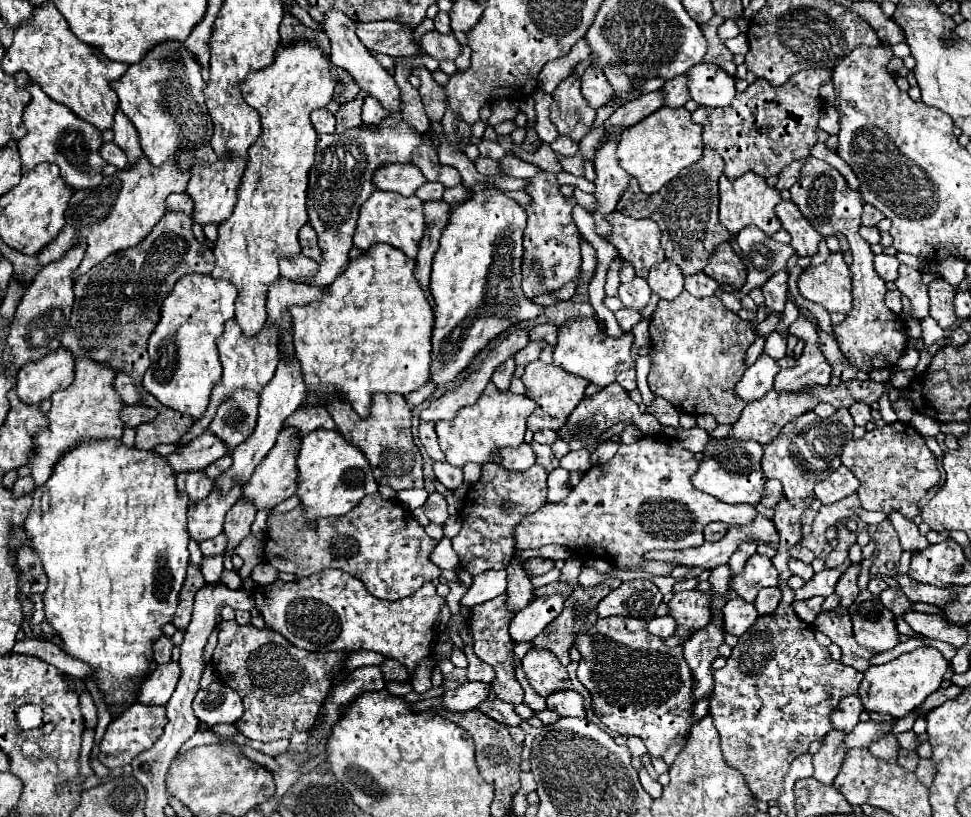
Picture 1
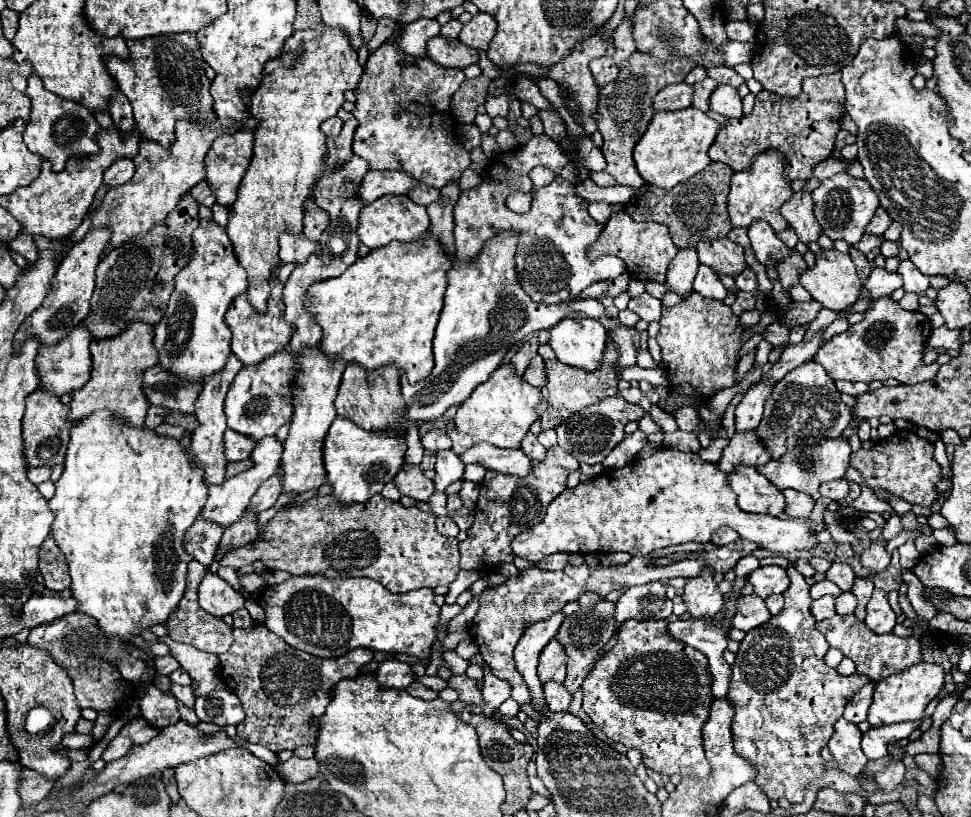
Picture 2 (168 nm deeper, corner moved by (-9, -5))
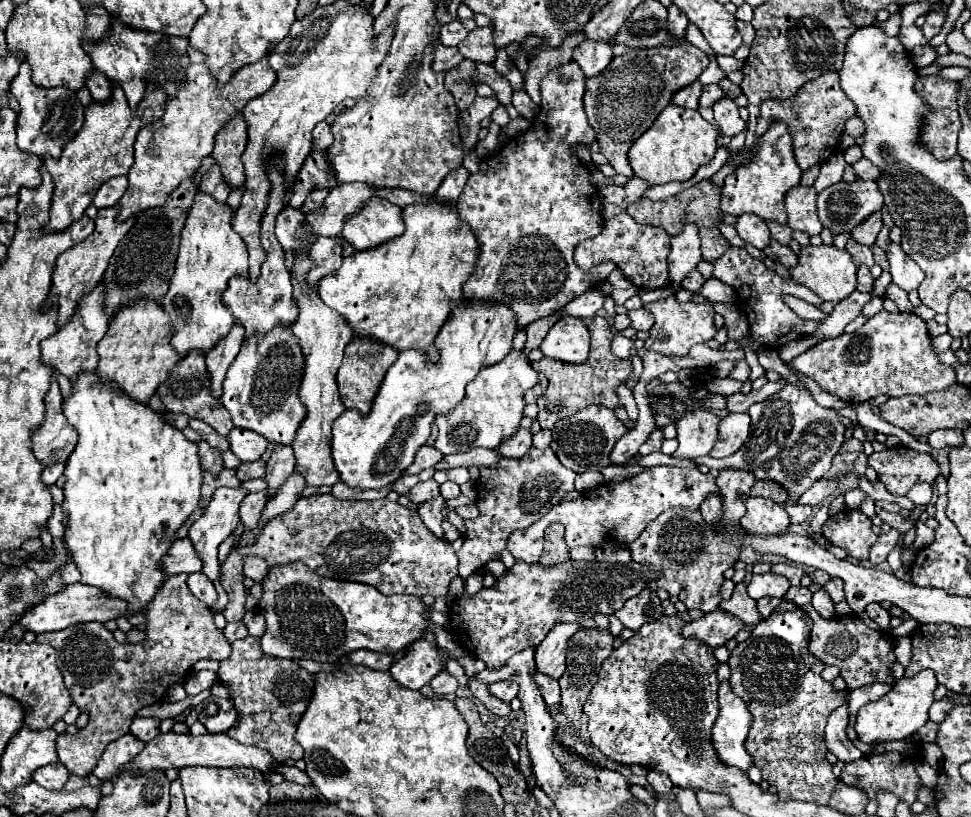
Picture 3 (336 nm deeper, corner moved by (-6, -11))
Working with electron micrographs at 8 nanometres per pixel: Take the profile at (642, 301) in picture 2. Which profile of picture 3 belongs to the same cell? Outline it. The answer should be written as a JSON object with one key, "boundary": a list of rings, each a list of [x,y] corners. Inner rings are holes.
{"boundary":[[[640,307],[636,311],[628,311],[628,317],[636,331],[650,331],[650,327],[654,325],[654,315],[650,311],[646,311],[644,307]]]}

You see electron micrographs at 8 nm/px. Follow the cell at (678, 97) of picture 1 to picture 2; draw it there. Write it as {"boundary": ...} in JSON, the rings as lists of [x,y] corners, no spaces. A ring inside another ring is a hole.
{"boundary":[[[705,77],[703,81],[693,85],[693,101],[691,107],[701,109],[701,111],[709,111],[709,95],[713,93],[713,89],[717,87],[717,81]]]}

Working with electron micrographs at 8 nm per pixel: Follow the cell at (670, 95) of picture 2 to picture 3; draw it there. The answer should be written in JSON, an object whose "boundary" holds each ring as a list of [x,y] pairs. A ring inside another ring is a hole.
{"boundary":[[[696,81],[684,89],[680,89],[674,97],[672,97],[672,103],[674,105],[680,105],[680,107],[688,107],[688,109],[698,109],[698,99],[702,95],[702,83]]]}

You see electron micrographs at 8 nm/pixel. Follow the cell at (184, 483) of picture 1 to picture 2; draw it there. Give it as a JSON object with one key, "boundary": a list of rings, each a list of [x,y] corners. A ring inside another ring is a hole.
{"boundary":[[[231,355],[229,361],[227,361],[227,367],[217,373],[217,377],[209,377],[205,383],[203,383],[203,389],[195,401],[195,417],[199,421],[199,427],[191,433],[191,443],[189,443],[189,449],[187,453],[191,457],[195,457],[195,461],[201,463],[201,469],[205,471],[203,479],[207,485],[221,485],[225,481],[225,465],[227,465],[227,459],[223,455],[223,433],[227,429],[227,421],[225,421],[225,413],[223,413],[223,401],[225,401],[225,395],[227,395],[227,389],[229,385],[233,383],[235,375],[239,373],[243,365],[239,365],[239,361]]]}

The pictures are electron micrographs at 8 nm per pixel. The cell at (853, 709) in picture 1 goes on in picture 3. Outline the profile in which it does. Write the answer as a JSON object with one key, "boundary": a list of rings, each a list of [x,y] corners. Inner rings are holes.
{"boundary":[[[874,683],[874,685],[864,685],[864,687],[858,687],[850,693],[850,713],[858,713],[858,709],[870,701],[876,701],[880,697],[884,697],[888,691],[892,689],[890,683]]]}

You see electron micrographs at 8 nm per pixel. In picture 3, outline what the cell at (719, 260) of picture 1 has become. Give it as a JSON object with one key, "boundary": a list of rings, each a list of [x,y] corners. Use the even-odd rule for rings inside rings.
{"boundary":[[[700,229],[700,239],[702,239],[702,259],[710,263],[722,257],[730,247],[730,243],[722,237],[718,229]]]}

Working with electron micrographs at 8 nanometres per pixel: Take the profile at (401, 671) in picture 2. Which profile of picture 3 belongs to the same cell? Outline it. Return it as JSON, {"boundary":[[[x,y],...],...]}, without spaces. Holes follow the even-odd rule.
{"boundary":[[[422,637],[416,639],[416,643],[408,647],[406,655],[390,667],[390,673],[400,685],[408,689],[422,689],[444,667],[446,661],[440,657],[440,649]]]}

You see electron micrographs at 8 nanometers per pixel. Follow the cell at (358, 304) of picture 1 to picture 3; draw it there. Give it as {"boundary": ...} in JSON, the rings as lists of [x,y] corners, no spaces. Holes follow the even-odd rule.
{"boundary":[[[430,197],[432,203],[416,203],[412,207],[402,209],[404,219],[404,235],[382,243],[380,247],[372,247],[372,251],[354,251],[350,257],[344,257],[340,271],[336,275],[328,275],[318,283],[320,299],[342,313],[356,335],[374,337],[386,345],[404,349],[422,349],[428,353],[432,361],[438,359],[436,351],[436,335],[440,327],[450,319],[456,303],[462,299],[462,285],[470,277],[470,271],[476,269],[478,263],[478,241],[468,223],[458,219],[456,207],[444,207],[444,203],[436,203],[436,197]]]}

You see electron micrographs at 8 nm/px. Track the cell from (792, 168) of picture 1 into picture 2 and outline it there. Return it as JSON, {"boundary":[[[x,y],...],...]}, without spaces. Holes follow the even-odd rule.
{"boundary":[[[825,159],[825,161],[821,161],[819,165],[815,165],[815,169],[813,169],[813,179],[819,179],[819,181],[823,181],[823,179],[827,179],[827,177],[831,177],[831,175],[835,175],[835,173],[841,173],[841,171],[845,171],[845,163],[843,161],[835,161],[835,159]]]}

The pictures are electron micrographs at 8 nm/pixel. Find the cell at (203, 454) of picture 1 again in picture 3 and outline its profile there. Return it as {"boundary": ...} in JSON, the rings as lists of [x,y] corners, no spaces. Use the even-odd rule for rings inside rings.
{"boundary":[[[232,429],[228,435],[228,441],[230,441],[230,451],[240,461],[260,459],[260,455],[270,445],[268,439],[264,439],[262,435],[256,435],[256,431],[246,431],[246,429]]]}

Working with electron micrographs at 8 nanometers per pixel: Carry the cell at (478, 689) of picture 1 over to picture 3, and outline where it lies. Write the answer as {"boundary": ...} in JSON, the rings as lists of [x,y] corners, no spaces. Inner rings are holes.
{"boundary":[[[498,681],[498,683],[488,685],[488,689],[490,689],[492,695],[496,695],[498,699],[502,699],[506,703],[512,701],[518,695],[518,687],[516,687],[514,681]]]}

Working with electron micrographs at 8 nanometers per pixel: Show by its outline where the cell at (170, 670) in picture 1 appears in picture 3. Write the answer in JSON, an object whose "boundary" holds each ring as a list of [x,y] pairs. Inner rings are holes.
{"boundary":[[[136,717],[136,719],[132,721],[132,725],[130,725],[130,733],[132,733],[136,739],[148,743],[150,739],[154,739],[154,737],[160,733],[160,721],[158,721],[158,719]]]}

